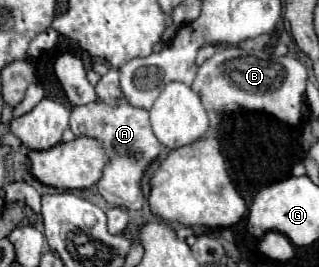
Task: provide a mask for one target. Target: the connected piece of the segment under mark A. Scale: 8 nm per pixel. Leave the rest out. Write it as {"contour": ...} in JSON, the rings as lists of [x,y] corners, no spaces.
{"contour":[[[125,98],[119,100],[117,108],[111,108],[107,104],[85,104],[85,106],[75,106],[71,110],[71,120],[69,128],[73,130],[75,136],[91,136],[103,142],[105,152],[109,154],[109,164],[103,170],[101,180],[97,182],[99,194],[113,206],[121,206],[127,210],[139,210],[145,202],[141,194],[141,176],[145,168],[159,156],[161,144],[151,132],[149,126],[149,112],[141,108],[133,108]]]}

